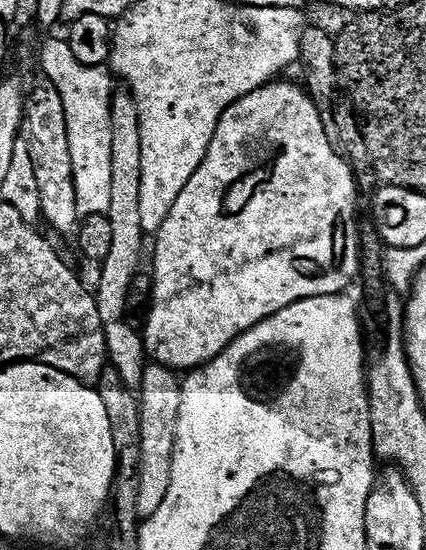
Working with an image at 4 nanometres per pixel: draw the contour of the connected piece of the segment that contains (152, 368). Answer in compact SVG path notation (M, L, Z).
M149 363L139 386L138 399L141 412L141 494L138 506L145 517L153 516L166 502L166 490L170 490L170 478L174 470L176 435L178 434L178 410L182 410L182 380L173 369L162 364Z

